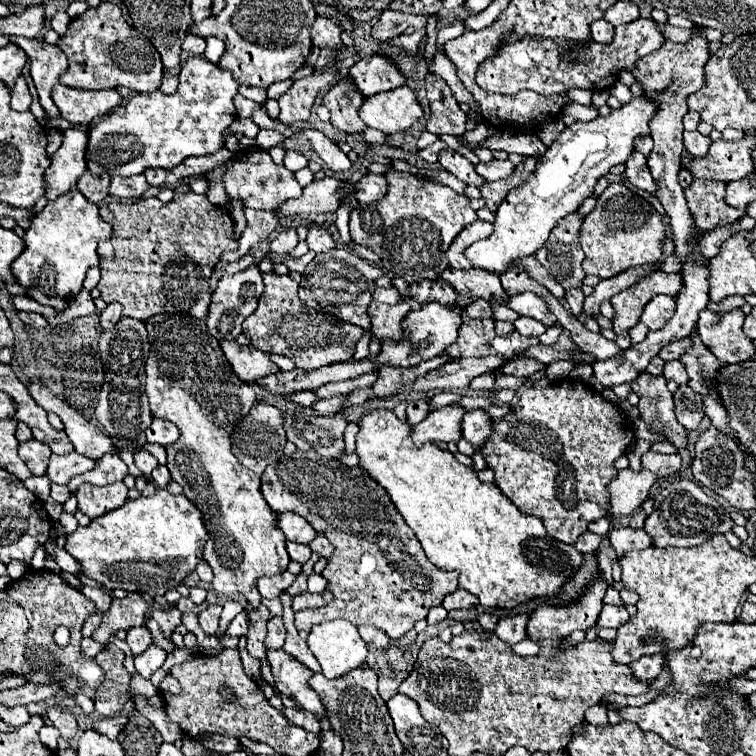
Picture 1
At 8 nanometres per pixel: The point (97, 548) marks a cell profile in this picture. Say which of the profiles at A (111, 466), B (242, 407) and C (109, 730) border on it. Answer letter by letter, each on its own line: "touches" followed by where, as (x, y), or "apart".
A: apart
B: touches (202, 519)
C: apart

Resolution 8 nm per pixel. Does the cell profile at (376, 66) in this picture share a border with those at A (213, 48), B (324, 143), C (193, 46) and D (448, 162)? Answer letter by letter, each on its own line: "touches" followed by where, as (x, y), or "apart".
A: apart
B: apart
C: apart
D: apart

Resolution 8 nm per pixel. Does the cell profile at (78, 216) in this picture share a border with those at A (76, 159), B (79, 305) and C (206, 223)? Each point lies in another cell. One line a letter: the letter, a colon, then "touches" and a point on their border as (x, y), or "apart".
A: touches (63, 192)
B: touches (70, 300)
C: touches (103, 239)

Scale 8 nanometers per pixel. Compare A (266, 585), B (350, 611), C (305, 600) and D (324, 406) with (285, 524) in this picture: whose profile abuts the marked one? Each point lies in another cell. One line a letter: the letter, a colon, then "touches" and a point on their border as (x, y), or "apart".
A: apart
B: touches (302, 517)
C: apart
D: apart

